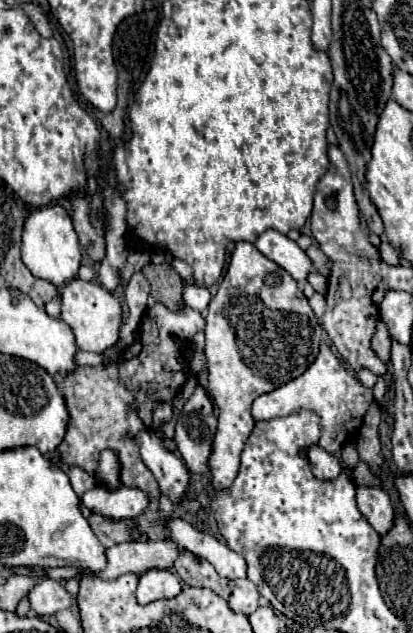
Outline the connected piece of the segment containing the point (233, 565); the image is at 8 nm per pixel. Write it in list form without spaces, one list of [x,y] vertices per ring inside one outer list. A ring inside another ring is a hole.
[[[178,518],[170,520],[166,524],[166,530],[170,532],[170,538],[176,540],[182,548],[206,558],[222,578],[246,578],[246,560],[240,554],[232,552],[226,544],[218,542],[214,536],[198,532],[188,522]]]

